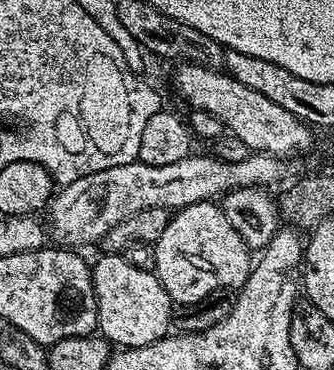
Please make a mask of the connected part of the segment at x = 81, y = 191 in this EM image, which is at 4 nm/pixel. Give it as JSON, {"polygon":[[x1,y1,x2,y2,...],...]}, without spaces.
{"polygon":[[254,151,243,161,223,161,218,159,216,154,197,155,191,153,183,161,175,161,171,165,147,165,140,161,128,163,127,165,115,165,115,169,99,169,99,173,87,173,79,177,79,181,71,181,64,184,54,194,48,208,47,231,54,244,66,249,85,249,88,243,100,244,102,237,119,225,119,221,124,221,127,217,135,213,143,213,143,209,155,209,156,207,168,207,170,209,180,209,187,205,196,203,208,203,220,200,222,195,235,189,244,187,272,188,272,183,281,183,288,175,298,174,296,162,280,155,268,155,266,151]]}

